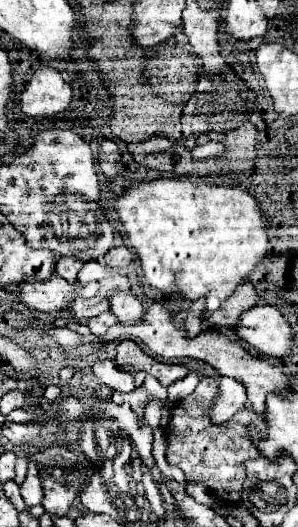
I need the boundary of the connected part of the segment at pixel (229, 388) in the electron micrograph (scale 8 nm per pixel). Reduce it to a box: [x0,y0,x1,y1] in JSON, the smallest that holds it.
[211,378,247,424]

